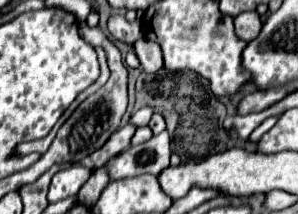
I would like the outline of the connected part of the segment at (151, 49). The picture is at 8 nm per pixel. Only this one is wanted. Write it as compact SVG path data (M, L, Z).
M140 38L134 44L134 52L140 60L140 66L144 72L158 72L162 68L162 50L156 42L148 40L148 38Z

